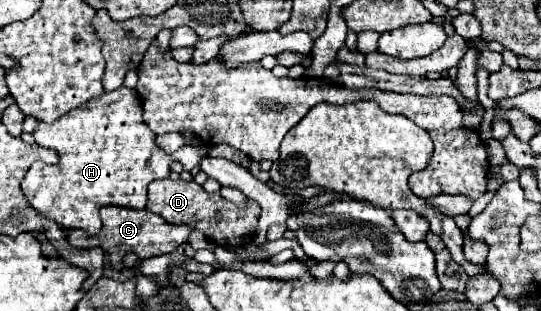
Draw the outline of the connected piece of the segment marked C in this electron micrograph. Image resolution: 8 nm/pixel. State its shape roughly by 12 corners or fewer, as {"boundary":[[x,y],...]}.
{"boundary":[[100,210],[102,230],[68,232],[78,250],[102,248],[114,270],[170,254],[192,226],[172,226],[150,210]]}

